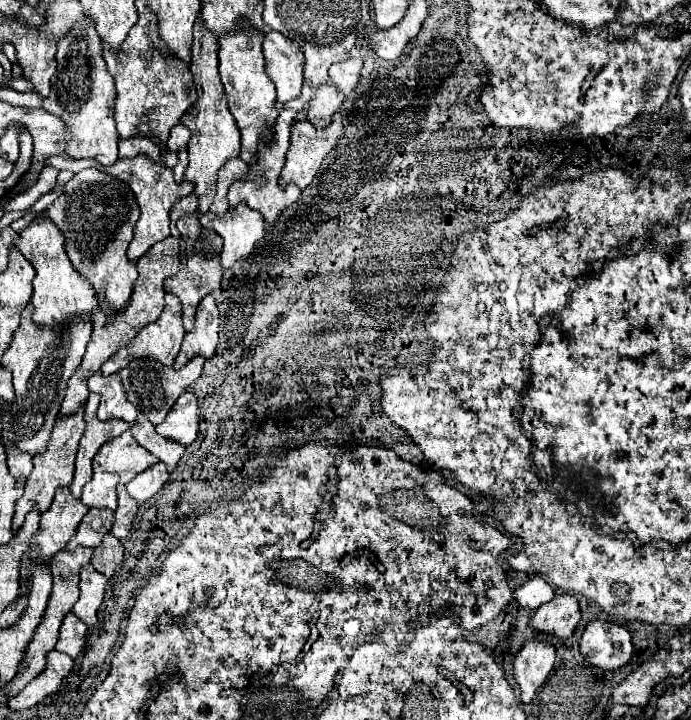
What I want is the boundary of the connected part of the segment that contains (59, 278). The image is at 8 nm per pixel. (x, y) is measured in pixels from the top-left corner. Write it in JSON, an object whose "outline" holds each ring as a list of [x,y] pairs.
{"outline":[[[44,213],[38,215],[20,233],[20,243],[16,247],[36,269],[36,277],[32,281],[34,295],[30,299],[30,303],[34,305],[32,321],[36,325],[46,327],[46,325],[68,323],[72,317],[80,317],[86,321],[86,317],[90,319],[94,315],[94,309],[98,307],[94,289],[88,287],[86,279],[80,279],[80,275],[76,275],[76,271],[64,251],[64,237],[60,235],[60,231],[56,231],[56,225],[50,223]]]}

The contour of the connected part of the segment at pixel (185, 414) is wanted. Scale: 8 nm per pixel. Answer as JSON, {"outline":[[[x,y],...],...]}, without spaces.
{"outline":[[[186,391],[184,395],[180,395],[180,399],[170,409],[168,419],[164,423],[156,425],[156,431],[162,437],[188,447],[198,437],[198,423],[200,423],[200,419],[198,419],[196,395],[192,391]]]}

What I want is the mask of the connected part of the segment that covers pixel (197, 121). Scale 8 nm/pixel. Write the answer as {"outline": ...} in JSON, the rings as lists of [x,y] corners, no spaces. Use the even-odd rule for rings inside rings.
{"outline":[[[200,17],[194,27],[194,43],[192,43],[192,63],[190,73],[194,77],[194,85],[198,89],[198,99],[194,105],[194,111],[186,117],[182,117],[182,125],[188,125],[194,133],[192,143],[188,145],[188,169],[184,173],[184,179],[194,183],[194,193],[198,197],[198,213],[208,213],[214,195],[216,195],[216,175],[222,169],[222,165],[228,159],[236,159],[240,151],[240,131],[228,111],[228,105],[224,103],[224,89],[218,75],[218,43],[216,35],[210,33]]]}

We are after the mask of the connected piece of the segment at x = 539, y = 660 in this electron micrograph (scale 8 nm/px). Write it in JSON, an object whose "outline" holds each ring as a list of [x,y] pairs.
{"outline":[[[528,639],[514,659],[514,679],[520,685],[522,703],[530,703],[536,689],[546,681],[554,667],[556,647],[550,641]]]}

